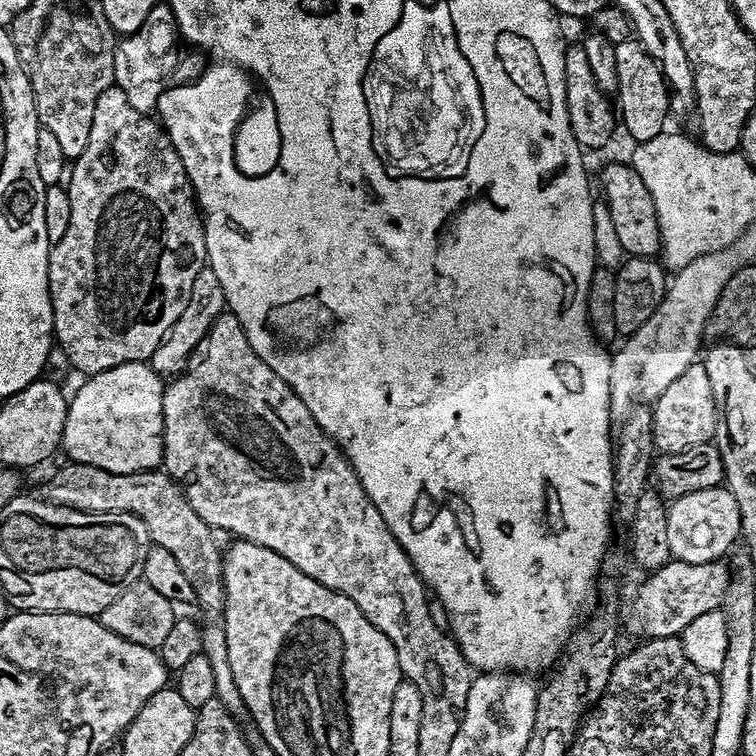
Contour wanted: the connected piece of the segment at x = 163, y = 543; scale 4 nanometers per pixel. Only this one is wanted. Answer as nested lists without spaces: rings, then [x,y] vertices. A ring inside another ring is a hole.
[[[65,463],[65,468],[60,468],[38,491],[39,499],[49,500],[51,504],[61,504],[74,510],[93,512],[94,514],[134,514],[142,518],[142,522],[148,531],[148,539],[155,547],[174,554],[178,567],[190,586],[194,586],[196,595],[195,603],[201,604],[210,611],[219,613],[224,607],[224,562],[222,548],[216,545],[217,533],[190,506],[190,502],[184,497],[184,489],[163,470],[151,468],[145,472],[134,474],[114,474],[110,470],[102,470],[98,466],[89,464]]]

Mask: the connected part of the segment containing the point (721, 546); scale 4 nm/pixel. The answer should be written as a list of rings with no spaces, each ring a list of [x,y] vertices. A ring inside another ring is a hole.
[[[726,486],[710,490],[694,490],[694,494],[686,494],[682,498],[671,501],[667,505],[667,510],[667,539],[670,541],[673,560],[694,562],[695,564],[724,560],[727,552],[732,548],[732,543],[741,539],[738,502],[732,497],[732,492]]]

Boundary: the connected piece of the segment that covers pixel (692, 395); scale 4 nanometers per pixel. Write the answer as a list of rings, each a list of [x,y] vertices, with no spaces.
[[[703,363],[691,364],[651,405],[652,429],[654,430],[654,446],[656,452],[681,452],[690,450],[690,446],[702,446],[709,443],[716,434],[718,409],[716,399],[710,390],[710,378],[706,374]]]

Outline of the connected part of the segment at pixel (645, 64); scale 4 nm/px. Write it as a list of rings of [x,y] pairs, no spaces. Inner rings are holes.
[[[629,38],[626,42],[616,45],[614,62],[618,66],[618,90],[614,100],[618,105],[619,123],[633,136],[633,141],[654,138],[665,131],[664,119],[669,119],[670,116],[668,87],[659,64],[636,38]]]

